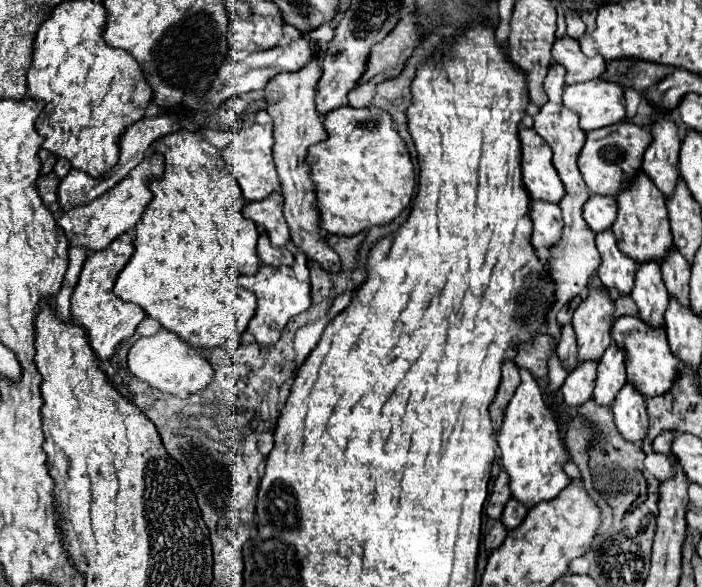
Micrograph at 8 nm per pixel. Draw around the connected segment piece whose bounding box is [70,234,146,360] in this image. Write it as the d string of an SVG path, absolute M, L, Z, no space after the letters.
M120 234L110 244L110 248L90 252L90 256L86 258L84 268L80 272L80 278L78 278L78 284L74 288L72 300L70 300L72 320L78 322L88 332L90 346L94 348L94 352L100 360L108 360L114 354L116 344L124 338L130 338L136 332L136 326L146 316L142 312L142 308L138 308L136 304L124 302L124 300L120 300L112 294L112 286L116 282L116 276L128 264L132 254L134 254L134 242L132 242L130 234Z

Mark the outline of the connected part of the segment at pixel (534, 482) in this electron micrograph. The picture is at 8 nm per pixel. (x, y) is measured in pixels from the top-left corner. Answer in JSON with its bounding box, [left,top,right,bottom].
[498,370,568,508]

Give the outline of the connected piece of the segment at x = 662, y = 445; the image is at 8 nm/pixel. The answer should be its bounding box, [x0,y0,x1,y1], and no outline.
[652,432,674,456]

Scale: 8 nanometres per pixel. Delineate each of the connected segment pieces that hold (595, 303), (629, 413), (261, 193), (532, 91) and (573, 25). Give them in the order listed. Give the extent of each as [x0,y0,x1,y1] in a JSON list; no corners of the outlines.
[[572,288,614,364],[612,384,648,442],[222,122,280,202],[528,82,546,108],[566,10,586,40]]

